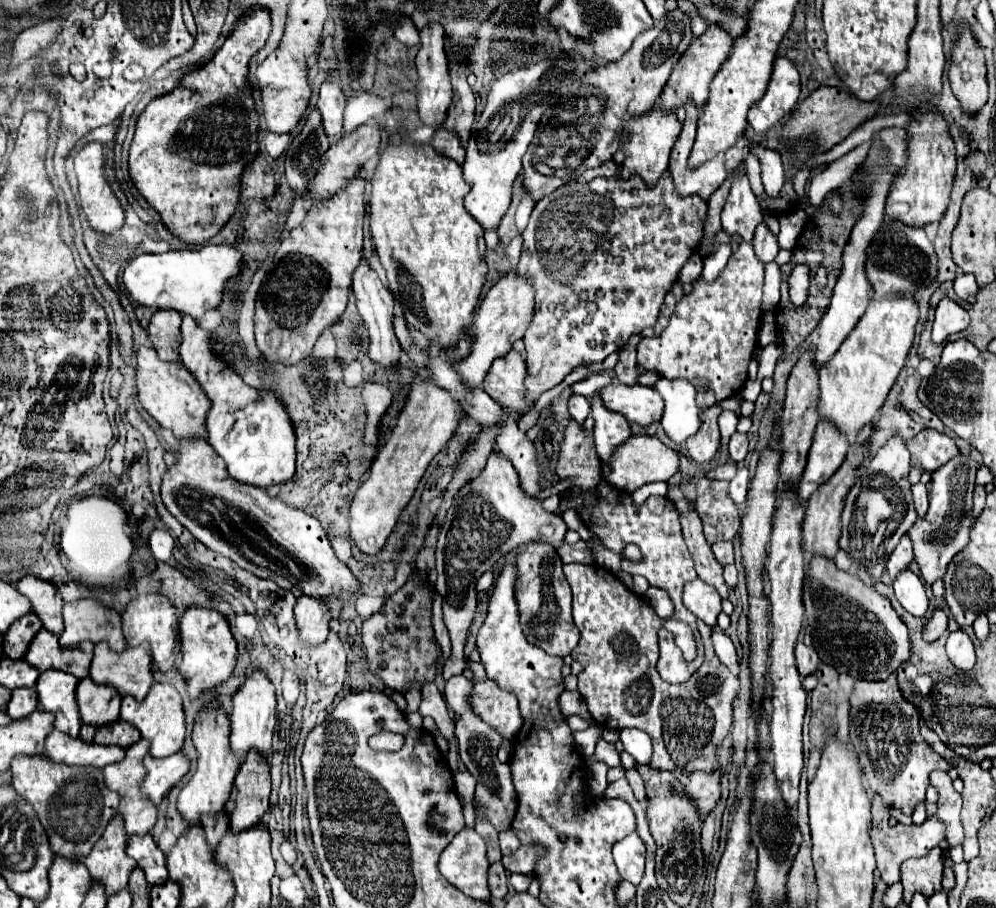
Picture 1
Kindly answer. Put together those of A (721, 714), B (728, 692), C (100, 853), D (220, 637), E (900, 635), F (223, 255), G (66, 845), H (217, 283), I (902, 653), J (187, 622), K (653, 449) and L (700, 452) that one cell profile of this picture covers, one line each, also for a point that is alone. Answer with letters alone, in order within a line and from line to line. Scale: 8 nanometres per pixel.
A B
C
D J
E I
F H
G
K
L

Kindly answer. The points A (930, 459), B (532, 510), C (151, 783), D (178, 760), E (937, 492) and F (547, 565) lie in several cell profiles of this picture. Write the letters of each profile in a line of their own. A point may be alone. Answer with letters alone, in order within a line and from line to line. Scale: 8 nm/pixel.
A
B
C D
E
F

